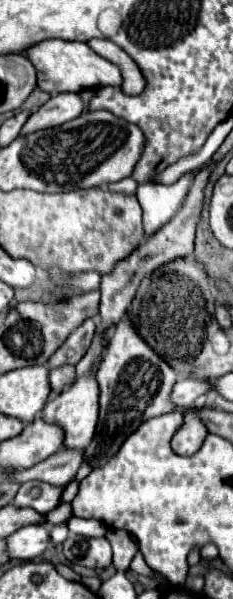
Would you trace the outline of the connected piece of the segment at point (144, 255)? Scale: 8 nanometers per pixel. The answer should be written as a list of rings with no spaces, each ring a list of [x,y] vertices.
[[[214,166],[204,168],[194,178],[194,184],[192,184],[192,188],[190,188],[190,192],[188,192],[188,196],[184,200],[184,206],[174,216],[174,220],[170,220],[168,224],[164,224],[160,228],[160,232],[154,232],[152,236],[148,236],[144,240],[144,244],[138,248],[138,252],[134,252],[128,260],[122,260],[120,264],[116,264],[116,268],[102,278],[102,284],[100,284],[100,324],[96,328],[92,346],[88,348],[88,352],[84,354],[84,358],[76,364],[76,376],[86,374],[92,368],[92,364],[96,362],[96,358],[100,358],[106,336],[110,336],[114,324],[124,318],[124,314],[126,314],[126,310],[130,306],[130,300],[136,296],[136,290],[138,290],[142,278],[144,276],[150,276],[154,270],[162,268],[166,262],[178,260],[182,256],[184,258],[192,258],[194,256],[194,232],[196,232],[196,222],[200,218],[200,196],[204,192],[204,186],[206,186],[206,180],[208,180],[208,172],[212,172],[212,168]]]

